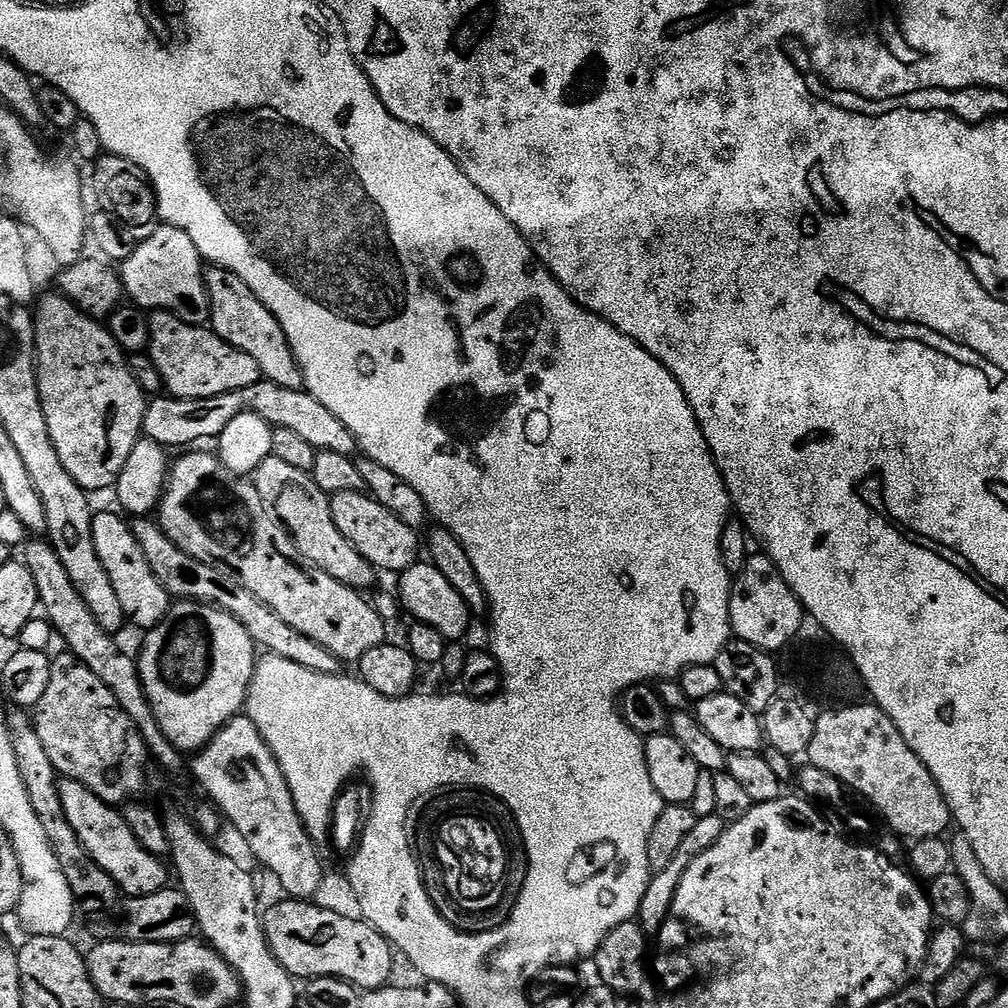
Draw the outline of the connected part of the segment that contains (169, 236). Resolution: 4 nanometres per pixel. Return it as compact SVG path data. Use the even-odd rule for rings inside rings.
M161 223L137 243L134 254L122 261L118 271L127 299L135 307L171 312L187 324L204 326L209 323L210 302L204 285L206 264L186 230Z

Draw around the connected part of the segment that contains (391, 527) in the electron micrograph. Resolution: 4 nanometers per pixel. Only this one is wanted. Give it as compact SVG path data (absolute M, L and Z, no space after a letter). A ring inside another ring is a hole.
M339 492L331 497L331 501L334 526L338 526L342 538L346 538L346 542L350 542L350 546L354 546L362 558L369 560L373 568L381 573L399 574L417 563L419 556L416 555L422 552L421 537L420 540L416 537L419 536L417 529L406 526L406 522L386 510L386 506L364 492Z

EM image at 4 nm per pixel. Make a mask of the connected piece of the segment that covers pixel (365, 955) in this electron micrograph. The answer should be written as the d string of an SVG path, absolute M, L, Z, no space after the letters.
M295 898L281 899L281 904L276 904L273 908L265 907L262 912L262 923L264 925L264 937L266 942L270 946L270 950L274 954L274 958L278 958L278 962L283 968L292 975L293 978L299 978L301 981L307 982L309 980L317 980L323 976L333 976L339 980L344 980L348 984L356 985L360 990L371 990L373 988L383 988L389 983L388 980L392 976L392 956L394 957L394 949L391 944L388 943L387 938L380 933L373 924L368 923L363 918L357 918L355 915L343 916L340 912L335 912L332 908L323 908L320 904L312 904L316 902L309 902L308 900L297 900Z

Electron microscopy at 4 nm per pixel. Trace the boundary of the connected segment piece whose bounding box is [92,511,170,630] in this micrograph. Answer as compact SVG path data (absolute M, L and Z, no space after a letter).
M97 511L93 515L94 550L98 550L98 558L102 566L106 566L106 574L110 574L110 582L118 593L118 602L122 602L125 621L139 630L147 630L162 622L170 607L170 597L162 582L158 582L154 570L150 570L131 523L127 519L124 521L125 517L119 511L116 512Z

